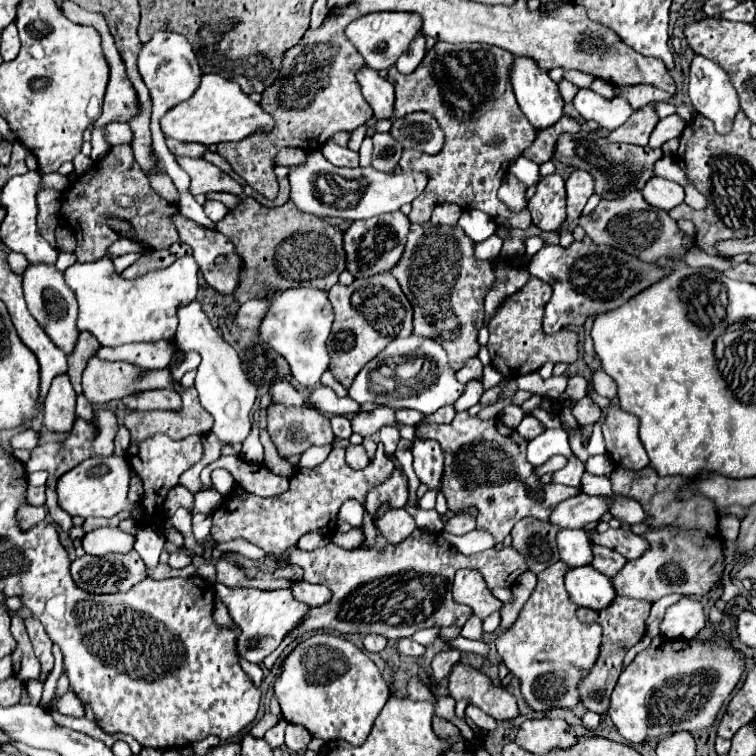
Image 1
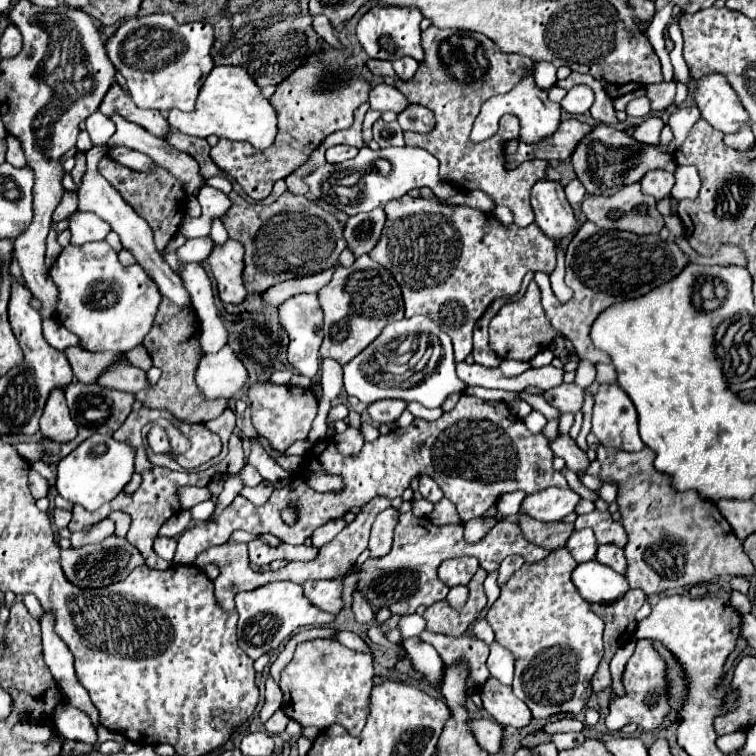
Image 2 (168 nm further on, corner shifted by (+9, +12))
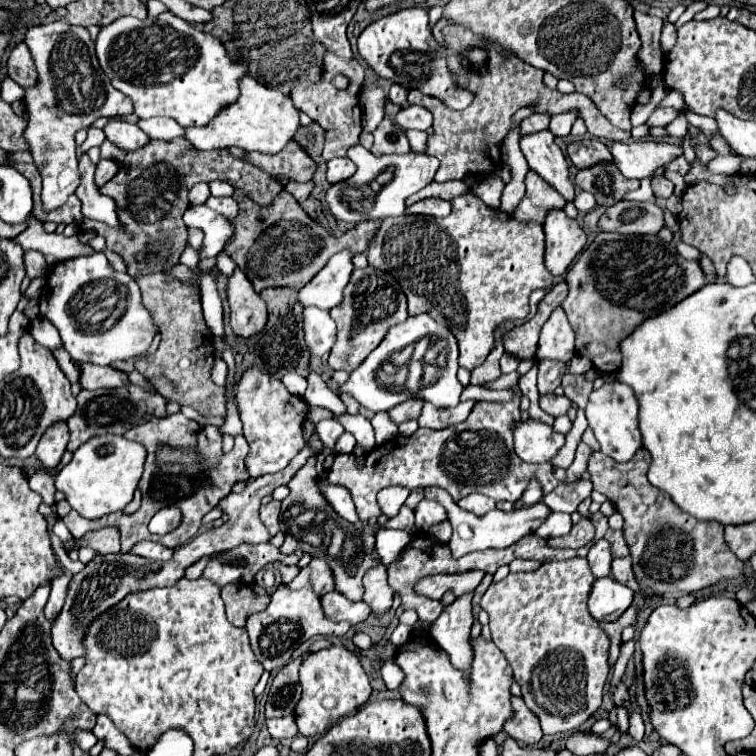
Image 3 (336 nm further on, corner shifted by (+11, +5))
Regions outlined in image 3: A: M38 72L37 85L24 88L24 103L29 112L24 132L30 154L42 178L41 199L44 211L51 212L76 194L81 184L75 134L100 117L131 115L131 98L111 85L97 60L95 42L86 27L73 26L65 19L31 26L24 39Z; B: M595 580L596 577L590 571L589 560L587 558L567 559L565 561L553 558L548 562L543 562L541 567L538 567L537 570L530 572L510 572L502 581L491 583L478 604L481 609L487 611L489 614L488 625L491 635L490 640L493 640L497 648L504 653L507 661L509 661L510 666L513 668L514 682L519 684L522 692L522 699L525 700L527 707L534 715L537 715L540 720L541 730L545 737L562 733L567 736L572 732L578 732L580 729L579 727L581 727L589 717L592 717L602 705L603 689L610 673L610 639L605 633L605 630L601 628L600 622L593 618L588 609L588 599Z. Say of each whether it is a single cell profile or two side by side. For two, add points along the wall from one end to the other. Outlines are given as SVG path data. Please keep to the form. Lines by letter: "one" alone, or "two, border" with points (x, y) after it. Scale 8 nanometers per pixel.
A: one
B: one

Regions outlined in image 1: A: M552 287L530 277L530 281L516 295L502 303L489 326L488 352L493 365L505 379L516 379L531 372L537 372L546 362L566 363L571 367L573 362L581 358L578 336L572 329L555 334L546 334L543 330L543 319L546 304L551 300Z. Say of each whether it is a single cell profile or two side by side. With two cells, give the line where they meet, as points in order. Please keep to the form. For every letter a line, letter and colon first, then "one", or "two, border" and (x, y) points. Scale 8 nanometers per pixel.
A: one

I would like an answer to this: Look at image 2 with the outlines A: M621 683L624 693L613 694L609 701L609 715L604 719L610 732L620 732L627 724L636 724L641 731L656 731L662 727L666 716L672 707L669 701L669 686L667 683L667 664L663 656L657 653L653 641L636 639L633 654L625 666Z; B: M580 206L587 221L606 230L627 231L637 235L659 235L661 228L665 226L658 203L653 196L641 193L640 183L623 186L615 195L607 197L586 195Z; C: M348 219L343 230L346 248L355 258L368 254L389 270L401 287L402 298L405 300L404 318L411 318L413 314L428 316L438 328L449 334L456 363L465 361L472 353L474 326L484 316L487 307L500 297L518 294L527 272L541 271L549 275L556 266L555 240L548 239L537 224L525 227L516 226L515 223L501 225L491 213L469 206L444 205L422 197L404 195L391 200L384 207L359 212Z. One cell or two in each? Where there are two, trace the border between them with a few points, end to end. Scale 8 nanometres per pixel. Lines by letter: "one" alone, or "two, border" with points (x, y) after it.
A: one
B: one
C: two, border (384, 207), (386, 219), (382, 232), (378, 242), (369, 254)

